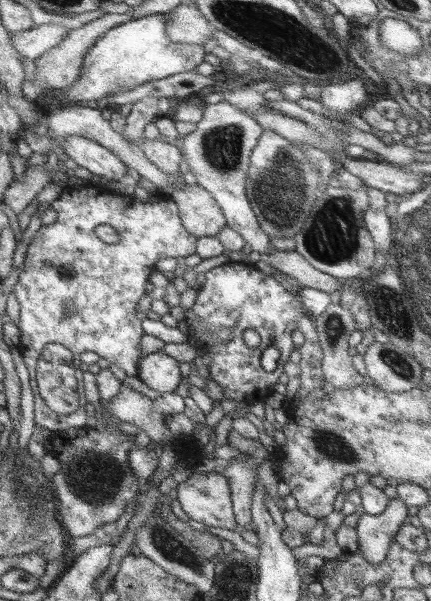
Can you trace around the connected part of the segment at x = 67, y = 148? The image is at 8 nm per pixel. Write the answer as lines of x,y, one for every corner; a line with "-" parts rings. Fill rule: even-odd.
70,135
60,141
62,153
66,153
68,159
72,159
78,167
90,171
92,175
98,175
100,179
106,177
108,181
118,181
122,175
126,175
126,165
112,155
106,147
88,141
78,135

